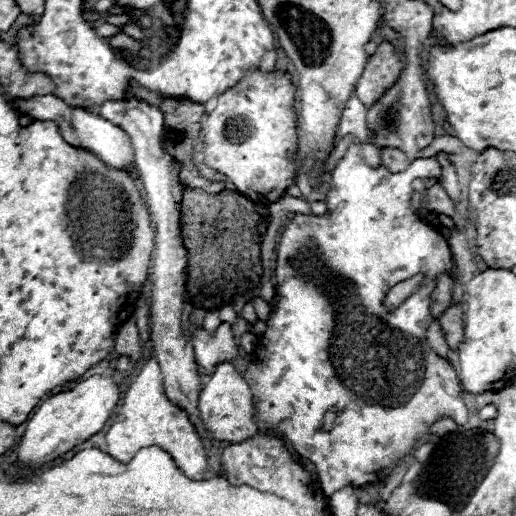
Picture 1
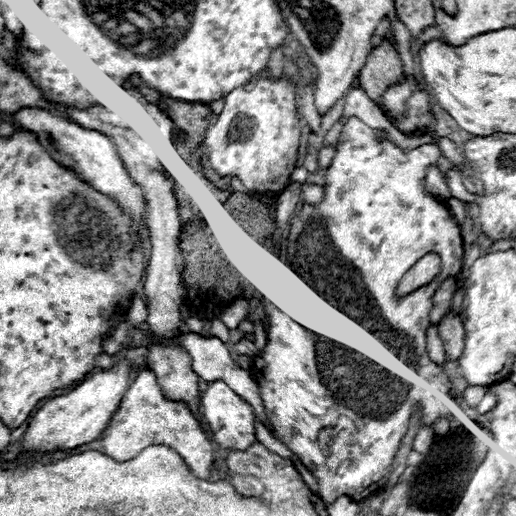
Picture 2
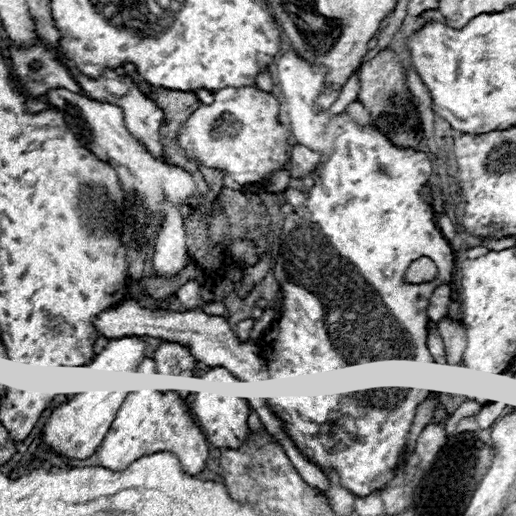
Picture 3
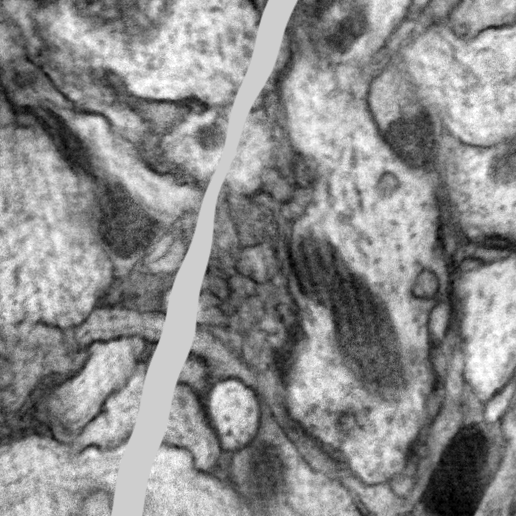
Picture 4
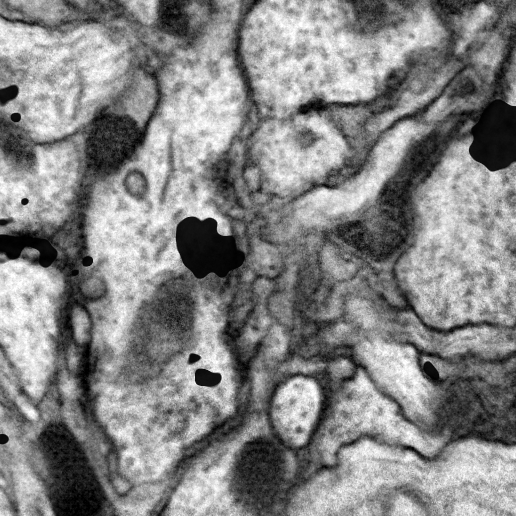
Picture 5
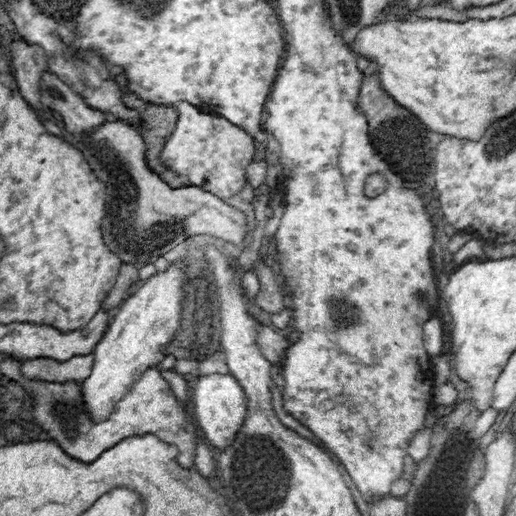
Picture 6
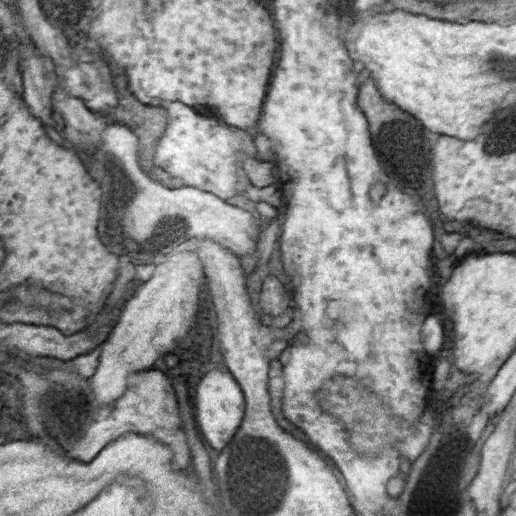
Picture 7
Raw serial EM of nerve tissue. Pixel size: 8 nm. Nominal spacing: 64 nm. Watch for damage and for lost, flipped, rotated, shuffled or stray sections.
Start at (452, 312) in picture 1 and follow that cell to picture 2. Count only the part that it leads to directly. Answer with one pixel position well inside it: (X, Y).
(451, 329)

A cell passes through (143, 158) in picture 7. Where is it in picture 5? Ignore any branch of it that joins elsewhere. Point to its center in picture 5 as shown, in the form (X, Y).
(352, 120)

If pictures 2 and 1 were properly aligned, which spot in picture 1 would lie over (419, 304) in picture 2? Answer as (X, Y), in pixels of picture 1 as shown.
(417, 307)

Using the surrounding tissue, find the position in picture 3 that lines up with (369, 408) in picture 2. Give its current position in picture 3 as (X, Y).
(374, 403)

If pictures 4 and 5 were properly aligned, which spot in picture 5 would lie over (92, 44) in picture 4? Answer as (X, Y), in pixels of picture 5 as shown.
(407, 49)

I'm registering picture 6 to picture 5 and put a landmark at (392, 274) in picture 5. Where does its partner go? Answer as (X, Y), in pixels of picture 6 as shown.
(122, 273)

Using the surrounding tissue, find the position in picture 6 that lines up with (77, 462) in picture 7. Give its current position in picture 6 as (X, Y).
(78, 465)

